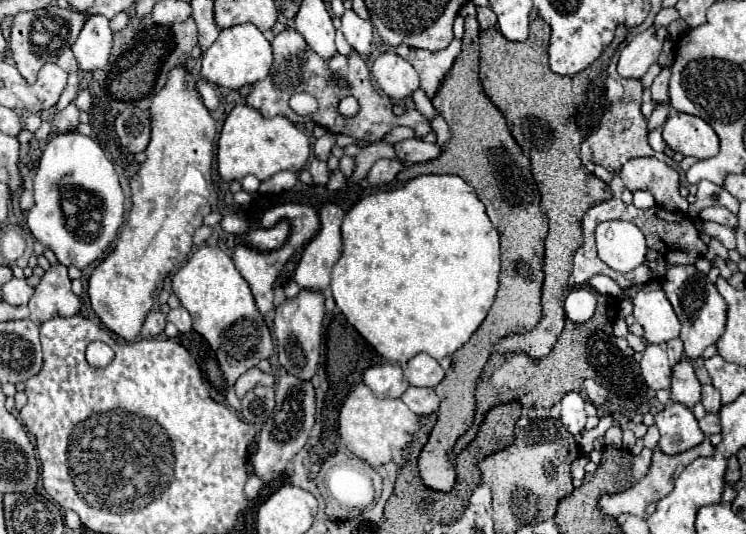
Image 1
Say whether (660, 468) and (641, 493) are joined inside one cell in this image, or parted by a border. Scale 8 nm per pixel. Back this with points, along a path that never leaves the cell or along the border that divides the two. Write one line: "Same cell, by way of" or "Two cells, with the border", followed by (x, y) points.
Same cell, by way of (647, 481)

